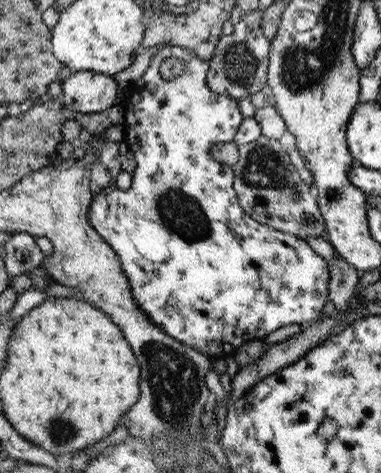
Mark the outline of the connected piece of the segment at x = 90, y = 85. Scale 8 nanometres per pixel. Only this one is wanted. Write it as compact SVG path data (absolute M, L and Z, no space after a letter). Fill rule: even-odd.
M91 71L72 73L62 82L60 107L79 113L99 113L115 104L118 85L114 76Z

